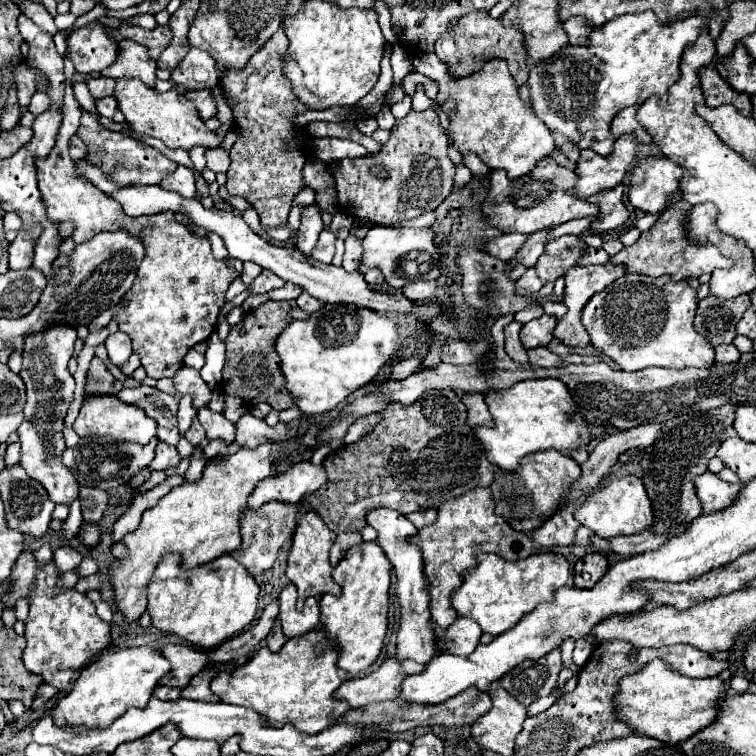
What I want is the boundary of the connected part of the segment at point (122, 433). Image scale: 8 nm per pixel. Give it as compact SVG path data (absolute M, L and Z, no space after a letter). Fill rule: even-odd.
M88 396L80 408L80 414L74 422L74 430L80 438L92 436L110 436L120 442L136 442L146 446L152 438L156 438L156 420L148 418L140 408L122 404L114 396Z

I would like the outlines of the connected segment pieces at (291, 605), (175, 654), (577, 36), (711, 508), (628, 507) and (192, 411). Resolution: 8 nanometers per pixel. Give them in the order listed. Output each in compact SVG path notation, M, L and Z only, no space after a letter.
M288 584L280 592L280 614L282 632L286 638L304 636L320 626L320 606L316 598L308 598L302 610L296 610L296 586Z
M168 644L160 650L172 664L170 674L166 674L160 684L166 686L188 686L188 682L192 680L192 676L196 676L200 670L204 670L208 666L208 658L210 652L192 648L192 646L174 646Z
M576 16L576 18L568 18L564 22L564 30L568 32L572 46L588 46L594 26L588 24L588 20L584 16Z
M704 472L700 478L696 478L696 494L702 502L704 514L720 512L732 506L738 498L740 488L742 484L728 484L710 472Z
M624 476L620 480L612 480L604 490L588 498L588 502L580 510L576 510L574 518L600 538L614 538L622 534L638 534L644 528L652 526L654 512L642 480L636 476Z
M182 396L180 398L180 410L178 410L178 428L180 428L180 434L186 434L186 430L190 428L194 418L196 418L196 408L192 406L192 398L190 396Z

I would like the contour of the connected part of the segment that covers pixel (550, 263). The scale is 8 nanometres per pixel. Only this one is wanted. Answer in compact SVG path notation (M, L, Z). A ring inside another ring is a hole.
M565 235L546 246L535 268L538 277L548 283L564 276L570 266L608 264L608 260L610 256L602 248L588 248L580 236Z

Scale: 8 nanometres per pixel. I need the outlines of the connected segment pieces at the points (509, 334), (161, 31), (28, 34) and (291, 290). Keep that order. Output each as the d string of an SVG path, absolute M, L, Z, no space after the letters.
M510 322L506 328L504 328L504 334L506 334L506 354L518 362L518 364L528 364L528 354L526 350L522 348L520 344L520 338L518 338L518 332L520 332L522 324L520 322Z
M120 24L116 28L116 34L124 34L124 38L132 38L136 42L144 42L144 46L148 46L148 50L152 50L152 58L156 60L158 54L164 50L164 46L168 46L172 32L166 26L156 26L154 30L142 30L130 24Z
M24 14L20 16L18 26L20 26L20 34L30 44L26 64L34 66L34 68L40 68L40 72L50 82L50 88L46 92L50 94L50 98L56 98L58 102L62 102L62 94L64 94L64 64L62 64L62 58L58 56L58 52L54 48L52 36L48 32L40 30Z
M286 282L282 288L270 290L268 296L270 296L270 300L294 300L294 298L300 296L300 292L302 292L300 286L292 284L292 282Z

